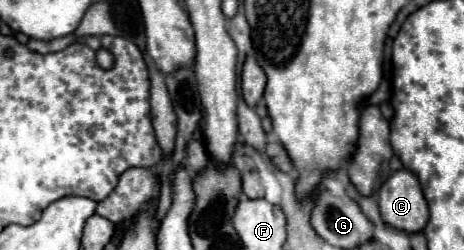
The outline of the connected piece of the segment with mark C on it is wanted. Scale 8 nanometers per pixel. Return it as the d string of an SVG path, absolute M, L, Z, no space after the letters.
M409 170L391 174L379 190L379 212L387 226L407 234L421 232L429 220L429 208L419 180Z

